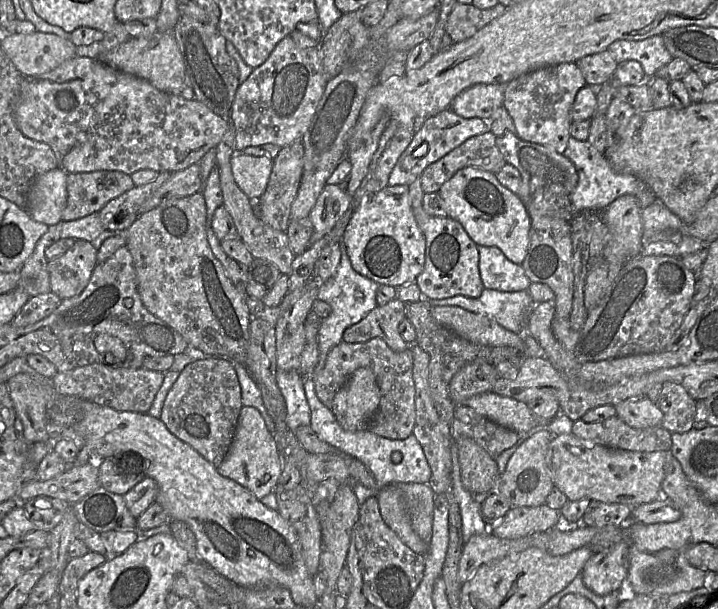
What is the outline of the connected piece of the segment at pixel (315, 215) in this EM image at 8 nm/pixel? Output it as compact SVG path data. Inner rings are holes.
M326 185L309 214L314 231L328 234L349 209L352 199L338 185Z

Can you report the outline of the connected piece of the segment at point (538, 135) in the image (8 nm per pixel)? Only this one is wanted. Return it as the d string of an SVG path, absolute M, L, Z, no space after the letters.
M562 63L521 75L504 85L503 107L510 114L516 135L564 154L571 137L571 108L580 89L587 86L576 63Z

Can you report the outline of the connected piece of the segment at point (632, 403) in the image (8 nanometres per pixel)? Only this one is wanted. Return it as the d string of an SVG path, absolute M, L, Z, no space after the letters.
M646 396L631 397L618 402L615 416L633 428L661 425L663 413L656 402Z

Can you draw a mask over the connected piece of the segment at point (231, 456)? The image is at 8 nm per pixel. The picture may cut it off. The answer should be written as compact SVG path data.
M242 407L230 449L217 471L223 477L247 488L258 500L274 490L282 471L281 453L279 454L273 435L255 407Z

